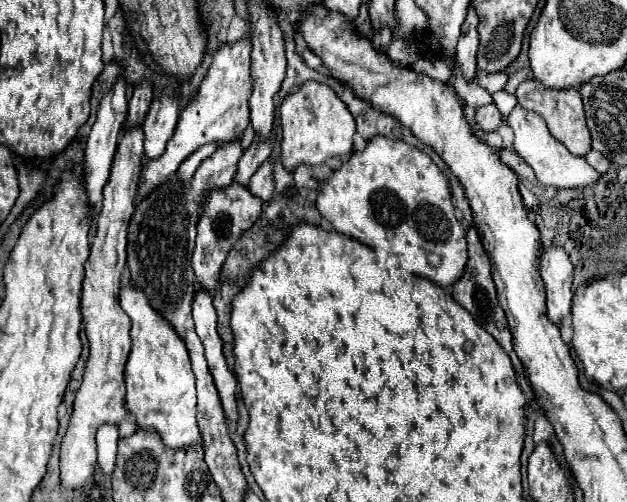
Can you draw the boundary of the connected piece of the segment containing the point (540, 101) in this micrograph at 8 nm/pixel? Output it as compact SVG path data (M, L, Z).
M526 79L518 85L518 91L516 91L516 97L518 97L518 103L524 107L524 109L530 109L538 115L542 115L546 119L546 125L552 133L552 137L560 143L566 145L566 149L572 153L572 155L580 155L584 157L590 149L590 131L586 127L586 119L584 119L584 105L582 105L582 99L580 99L580 93L578 89L548 89L544 87L540 81L536 79Z

